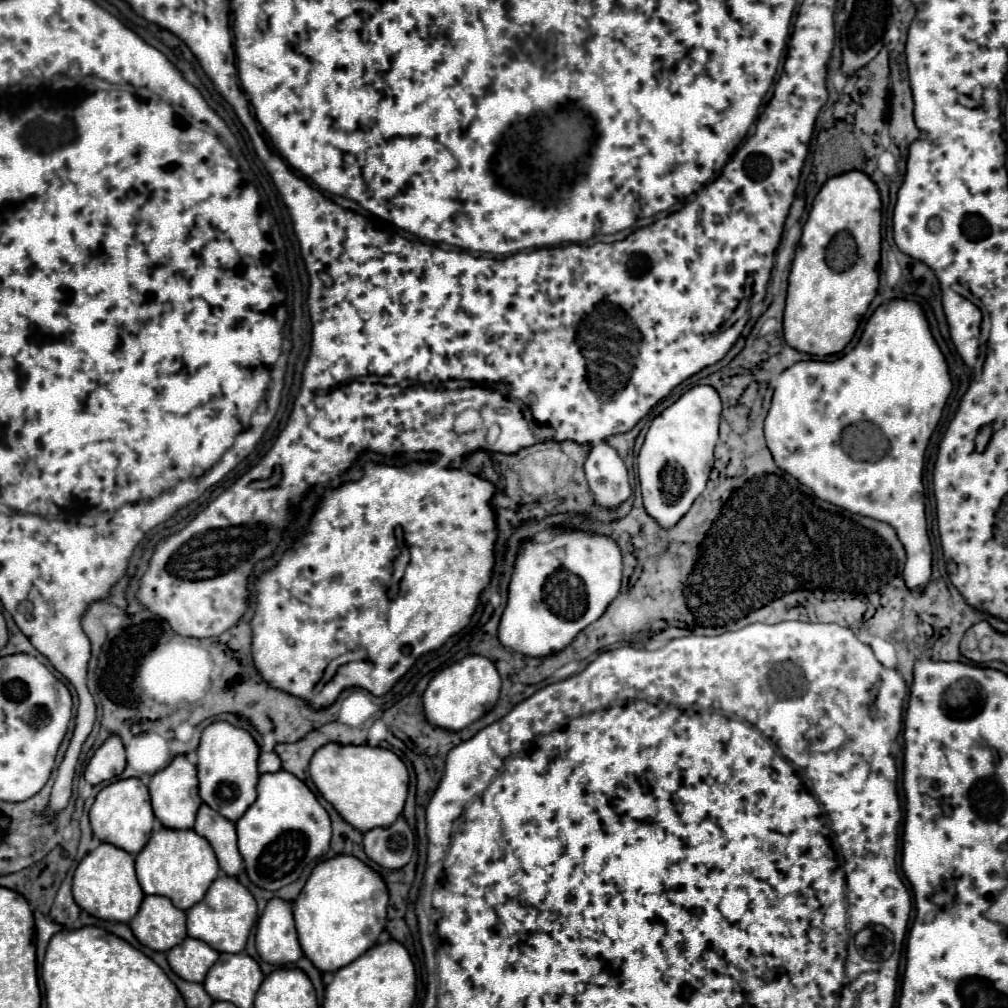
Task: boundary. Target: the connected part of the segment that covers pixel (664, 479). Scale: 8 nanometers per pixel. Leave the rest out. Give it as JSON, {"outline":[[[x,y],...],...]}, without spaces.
{"outline":[[[697,385],[653,419],[637,457],[637,469],[643,505],[661,527],[675,525],[705,489],[709,471],[713,467],[719,415],[719,393],[711,385]]]}

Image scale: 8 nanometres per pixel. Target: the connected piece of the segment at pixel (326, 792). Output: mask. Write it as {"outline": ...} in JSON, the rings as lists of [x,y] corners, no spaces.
{"outline":[[[327,743],[313,753],[313,763],[309,767],[311,779],[319,793],[337,809],[347,823],[353,823],[359,831],[369,831],[373,827],[389,827],[397,815],[401,815],[409,773],[405,763],[389,749],[371,745],[339,745]]]}

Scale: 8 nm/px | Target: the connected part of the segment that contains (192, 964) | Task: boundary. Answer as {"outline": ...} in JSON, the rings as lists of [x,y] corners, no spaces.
{"outline":[[[187,937],[179,945],[167,951],[167,961],[181,979],[201,983],[209,967],[217,961],[217,955],[219,953],[205,941]]]}

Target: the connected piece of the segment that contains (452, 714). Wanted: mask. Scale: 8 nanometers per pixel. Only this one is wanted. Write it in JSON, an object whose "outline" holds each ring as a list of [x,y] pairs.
{"outline":[[[467,655],[455,665],[439,671],[427,685],[423,693],[425,715],[429,715],[429,723],[437,723],[439,727],[449,727],[449,731],[459,731],[469,723],[477,721],[483,713],[487,713],[501,689],[501,679],[495,665],[483,655]]]}

